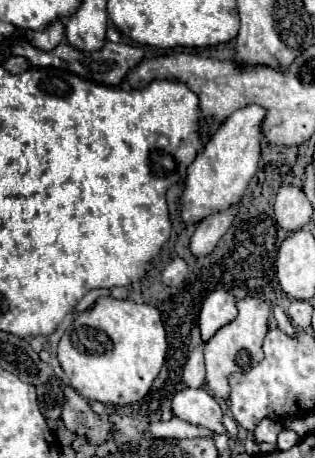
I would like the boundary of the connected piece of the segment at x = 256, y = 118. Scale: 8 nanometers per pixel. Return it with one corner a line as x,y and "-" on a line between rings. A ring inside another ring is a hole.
248,104
236,112
232,112
224,124
218,128
218,132
212,136
212,140
204,146
204,150
196,156
196,160
190,164
186,182
184,182
184,194
182,194
182,208
180,218
190,224
198,222
214,210
224,210
226,206
240,202
244,196
250,178
256,174
258,160
260,160
260,138
262,138
262,124
266,118
266,108
258,104

